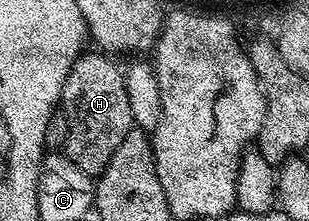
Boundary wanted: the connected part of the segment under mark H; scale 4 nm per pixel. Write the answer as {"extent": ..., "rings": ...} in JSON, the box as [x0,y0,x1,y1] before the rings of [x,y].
{"extent":[60,51,134,178],"rings":[[[98,51],[93,52],[83,52],[82,56],[77,57],[72,63],[72,67],[62,84],[60,113],[62,109],[62,117],[66,120],[66,149],[64,148],[64,155],[72,163],[76,163],[76,167],[80,167],[80,171],[84,171],[92,178],[97,178],[98,174],[104,171],[108,159],[112,159],[116,147],[120,147],[120,143],[124,143],[124,135],[130,133],[134,125],[134,116],[132,115],[132,107],[128,103],[126,84],[122,78],[123,70],[117,69],[110,62],[113,60],[109,56]]]}

